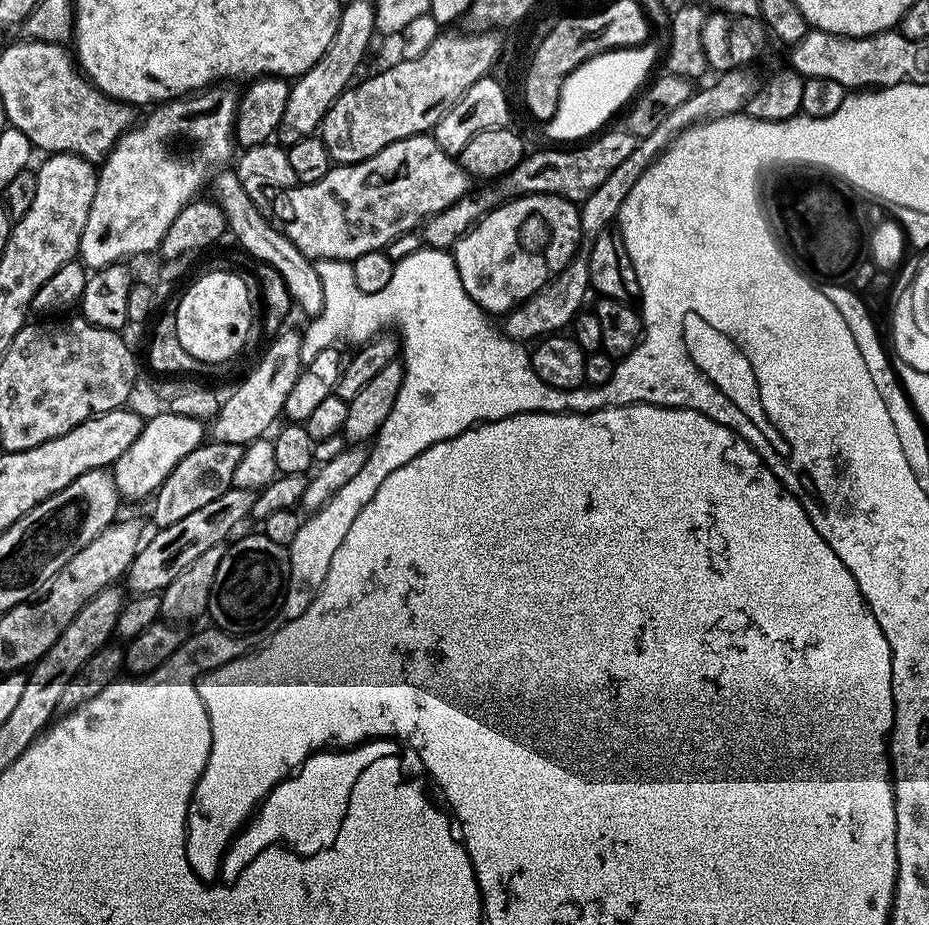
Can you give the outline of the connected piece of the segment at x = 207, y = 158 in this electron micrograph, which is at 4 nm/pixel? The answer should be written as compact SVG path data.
M213 86L203 89L191 96L182 96L179 100L169 100L161 102L151 109L152 112L145 118L144 124L137 123L128 129L121 136L120 141L112 147L111 152L104 157L98 168L96 177L96 193L94 194L94 202L90 202L90 214L86 218L86 230L82 230L82 238L80 239L79 259L82 261L85 269L95 270L105 268L111 264L119 264L127 261L127 256L140 256L143 252L155 253L159 249L162 238L166 234L166 230L170 230L170 222L174 222L174 218L178 218L178 214L184 207L191 204L196 192L200 187L207 185L217 172L225 167L224 164L232 156L232 148L234 149L234 133L236 131L236 106L238 103L238 92L235 92L232 86Z

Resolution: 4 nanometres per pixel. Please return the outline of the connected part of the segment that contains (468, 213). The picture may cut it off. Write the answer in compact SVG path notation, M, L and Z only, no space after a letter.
M627 127L611 128L601 131L595 138L579 146L548 146L552 148L546 149L545 152L529 151L524 160L518 162L514 171L507 172L500 177L495 186L481 187L484 188L481 192L473 191L463 196L458 202L454 202L454 206L446 206L446 210L424 221L422 225L423 243L429 248L451 250L483 218L485 212L491 212L504 201L518 196L546 194L561 196L563 200L573 202L582 202L590 198L590 194L594 194L594 190L598 190L602 182L606 182L606 177L634 151L637 142L637 137L633 136Z

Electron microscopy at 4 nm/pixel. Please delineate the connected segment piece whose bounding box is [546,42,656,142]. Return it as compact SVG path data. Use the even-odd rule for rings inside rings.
M645 42L634 48L603 52L601 56L590 58L578 66L564 79L558 98L558 110L554 118L546 121L548 136L552 139L549 141L580 142L599 133L609 123L607 120L641 91L642 85L653 75L652 67L655 64L656 48L652 42Z

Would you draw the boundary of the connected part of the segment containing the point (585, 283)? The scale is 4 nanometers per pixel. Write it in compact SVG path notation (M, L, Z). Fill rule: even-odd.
M573 258L561 272L549 280L540 292L535 292L519 308L512 309L503 317L502 331L512 340L521 342L539 341L567 329L576 313L585 307L584 299L590 296L590 270L587 259Z

